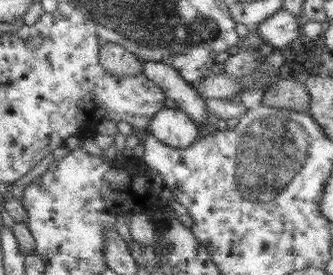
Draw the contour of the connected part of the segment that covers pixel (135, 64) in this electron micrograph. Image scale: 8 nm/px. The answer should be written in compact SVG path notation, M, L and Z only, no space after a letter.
M103 42L100 49L100 62L115 75L139 75L144 72L145 62L128 52L124 46L114 42Z

